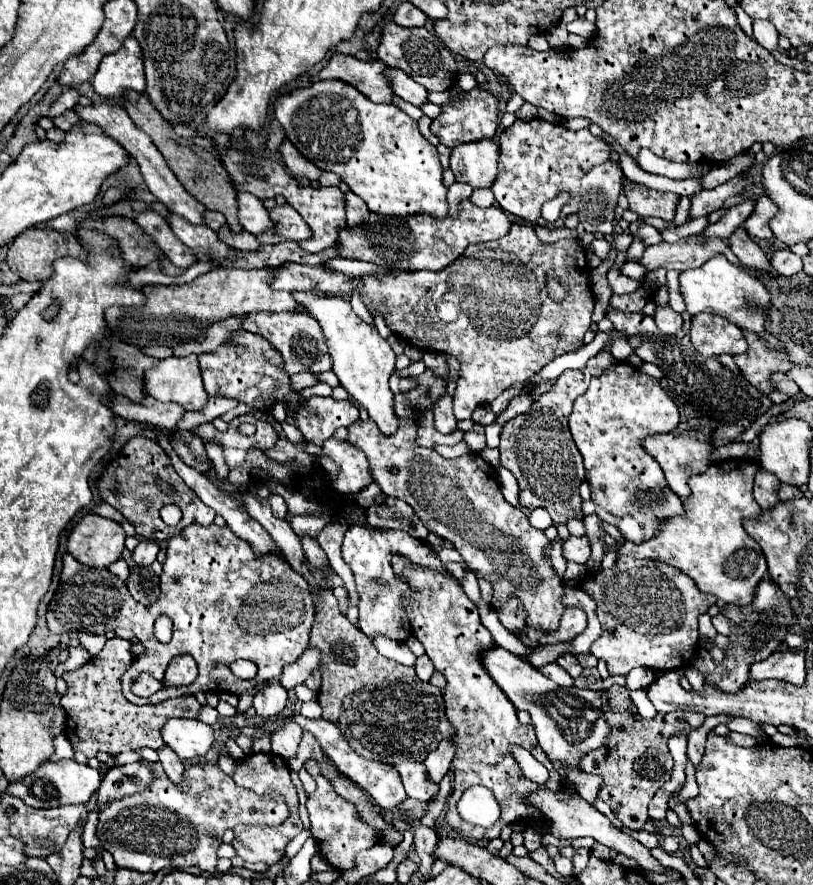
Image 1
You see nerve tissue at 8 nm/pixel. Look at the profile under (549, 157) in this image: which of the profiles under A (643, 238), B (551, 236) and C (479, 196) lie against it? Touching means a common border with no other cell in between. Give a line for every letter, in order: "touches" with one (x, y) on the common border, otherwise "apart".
A: apart
B: touches (545, 226)
C: touches (493, 195)

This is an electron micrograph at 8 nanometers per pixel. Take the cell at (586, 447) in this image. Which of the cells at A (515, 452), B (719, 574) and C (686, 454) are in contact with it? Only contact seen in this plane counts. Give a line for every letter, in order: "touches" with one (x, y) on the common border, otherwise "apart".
A: touches (571, 411)
B: touches (658, 526)
C: touches (657, 461)

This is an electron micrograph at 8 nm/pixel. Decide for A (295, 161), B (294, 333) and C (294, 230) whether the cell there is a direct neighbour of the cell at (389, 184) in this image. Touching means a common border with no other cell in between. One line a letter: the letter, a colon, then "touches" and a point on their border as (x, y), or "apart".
A: touches (303, 155)
B: apart
C: apart

